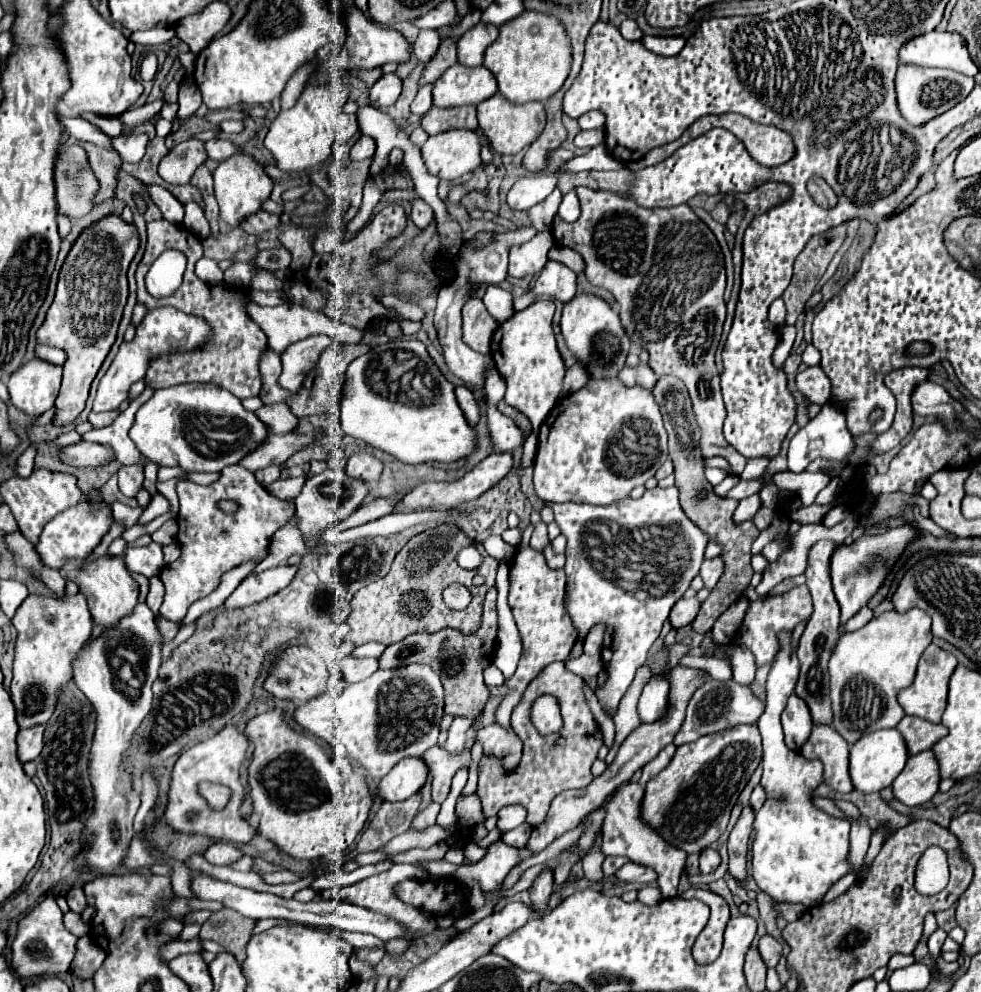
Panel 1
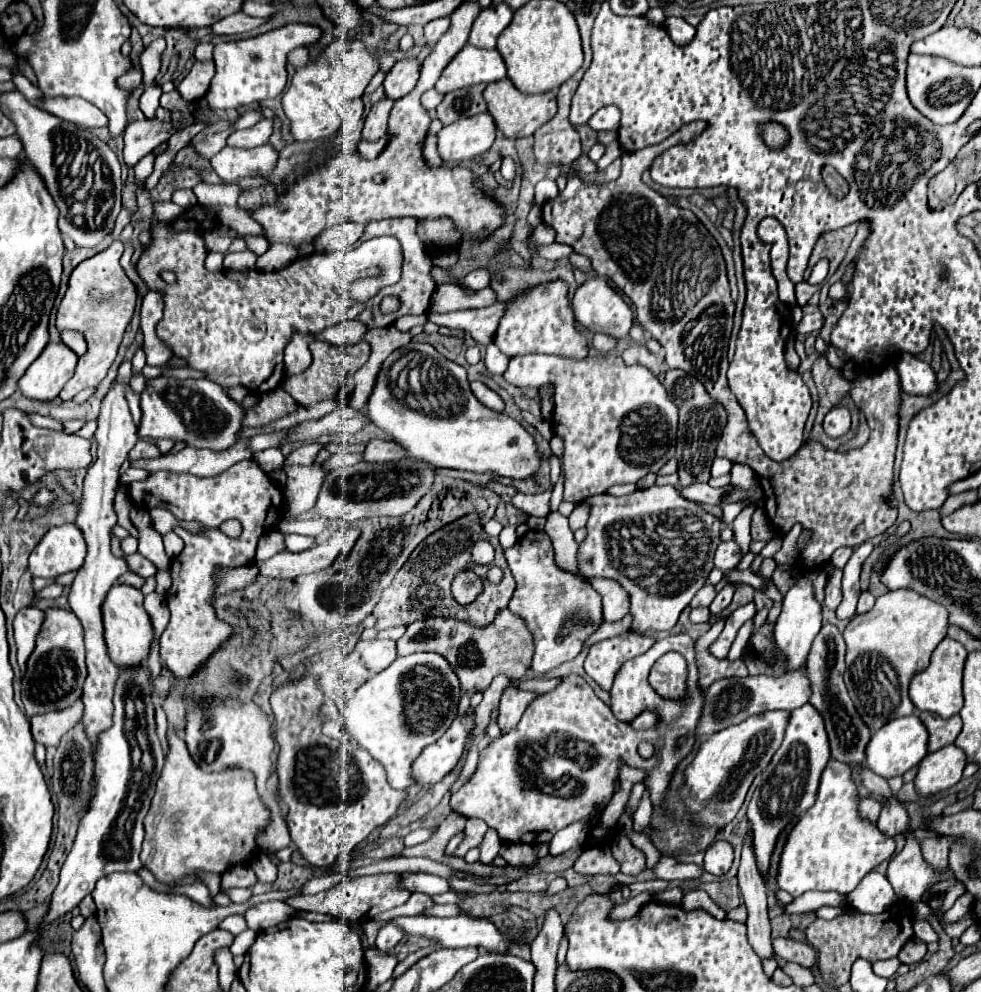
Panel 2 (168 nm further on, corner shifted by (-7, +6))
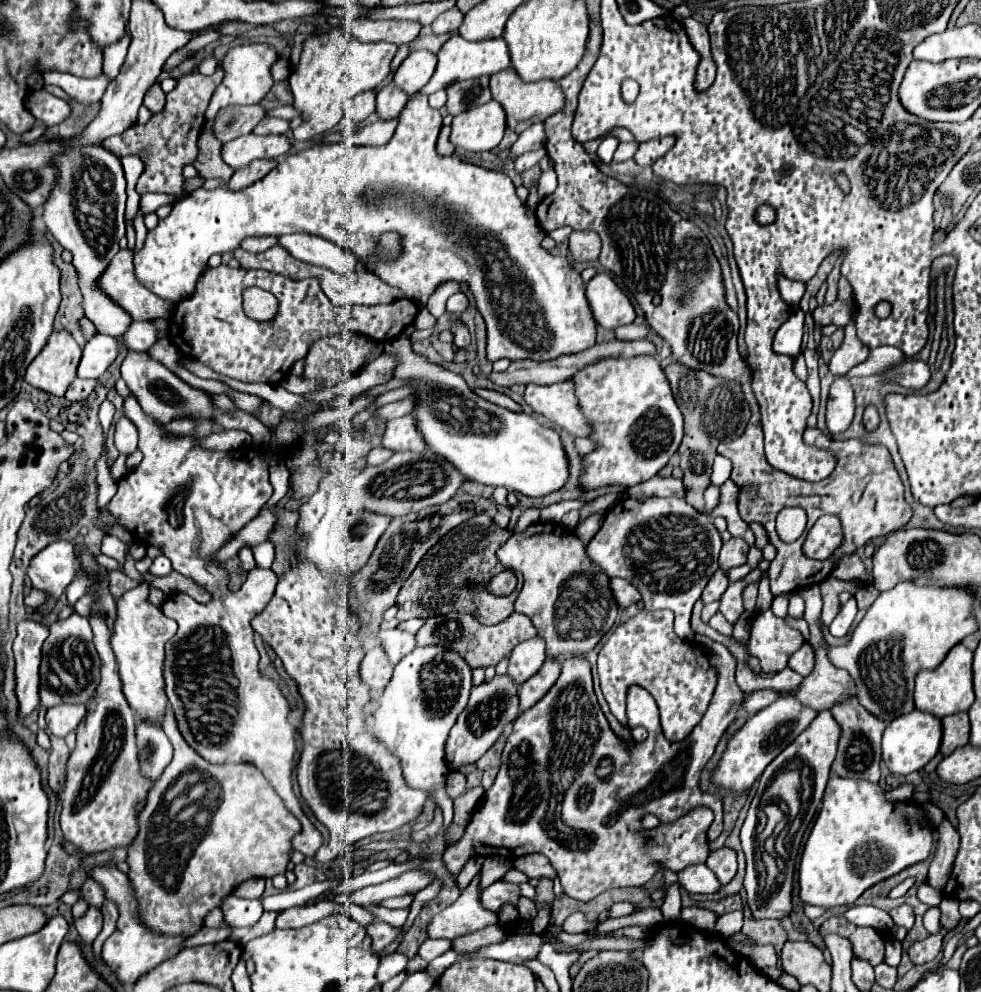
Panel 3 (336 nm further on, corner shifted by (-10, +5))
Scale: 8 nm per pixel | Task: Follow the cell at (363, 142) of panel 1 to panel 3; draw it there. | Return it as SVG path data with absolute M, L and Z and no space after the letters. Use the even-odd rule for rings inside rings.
M392 80L390 84L386 84L386 86L378 92L378 98L376 98L376 102L378 102L376 112L378 112L378 116L380 116L382 120L396 118L396 116L402 112L404 104L408 102L408 98L410 98L410 96L408 96L404 90L400 90L400 88L394 84L394 80Z

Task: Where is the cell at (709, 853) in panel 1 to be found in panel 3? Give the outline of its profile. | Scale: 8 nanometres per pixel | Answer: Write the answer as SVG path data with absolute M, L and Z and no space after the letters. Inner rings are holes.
M722 848L710 852L706 866L718 876L722 884L728 884L736 874L736 852L732 848Z

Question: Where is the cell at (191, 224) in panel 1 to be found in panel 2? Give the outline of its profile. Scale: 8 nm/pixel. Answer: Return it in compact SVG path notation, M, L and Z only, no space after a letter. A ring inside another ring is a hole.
M180 189L175 191L171 201L183 208L197 204L197 199L192 189Z

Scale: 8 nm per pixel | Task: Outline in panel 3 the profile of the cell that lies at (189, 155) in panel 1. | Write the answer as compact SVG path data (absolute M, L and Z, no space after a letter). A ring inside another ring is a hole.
M252 104L252 106L228 106L216 114L214 120L214 134L220 142L234 140L238 136L244 136L256 128L256 124L266 116L264 106Z

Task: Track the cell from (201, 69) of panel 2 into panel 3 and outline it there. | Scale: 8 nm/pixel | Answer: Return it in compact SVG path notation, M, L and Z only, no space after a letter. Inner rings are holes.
M220 66L212 76L204 76L198 72L180 76L178 86L170 94L166 94L166 106L162 112L152 114L152 118L146 124L134 124L124 134L112 136L102 142L102 148L116 154L118 158L124 158L128 154L140 155L145 169L136 184L138 194L160 192L160 194L176 196L178 200L186 196L182 168L186 164L192 164L198 156L196 142L204 126L204 112L208 108L212 92L222 82L222 78L224 78L224 70Z

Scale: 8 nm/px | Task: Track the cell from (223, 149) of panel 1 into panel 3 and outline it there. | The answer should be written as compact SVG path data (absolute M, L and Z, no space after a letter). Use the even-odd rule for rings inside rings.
M264 118L256 128L254 134L284 134L286 130L290 130L290 122L284 118Z

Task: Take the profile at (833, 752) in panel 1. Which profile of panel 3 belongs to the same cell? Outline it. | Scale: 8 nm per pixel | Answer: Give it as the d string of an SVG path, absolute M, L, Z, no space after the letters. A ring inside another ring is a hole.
M922 882L922 886L918 888L918 898L920 898L920 902L924 902L928 906L938 906L940 900L942 900L940 892L934 890L934 888L930 888L926 882Z

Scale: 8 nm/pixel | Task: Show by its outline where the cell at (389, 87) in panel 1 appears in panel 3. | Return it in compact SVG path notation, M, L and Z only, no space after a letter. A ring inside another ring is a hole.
M414 50L394 72L394 82L408 94L416 94L434 74L436 54L428 50Z

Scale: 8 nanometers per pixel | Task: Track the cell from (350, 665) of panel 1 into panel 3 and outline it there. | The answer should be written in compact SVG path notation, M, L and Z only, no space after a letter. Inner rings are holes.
M380 630L378 634L380 644L384 646L388 658L392 664L398 664L406 654L410 654L416 648L416 638L410 632L404 630Z

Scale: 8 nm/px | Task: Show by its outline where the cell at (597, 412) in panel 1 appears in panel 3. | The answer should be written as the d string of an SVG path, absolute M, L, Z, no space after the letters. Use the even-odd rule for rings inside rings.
M656 356L606 358L586 366L572 380L580 410L594 428L590 438L600 446L584 456L582 484L586 488L600 488L606 484L636 486L650 480L668 464L680 446L684 418Z

